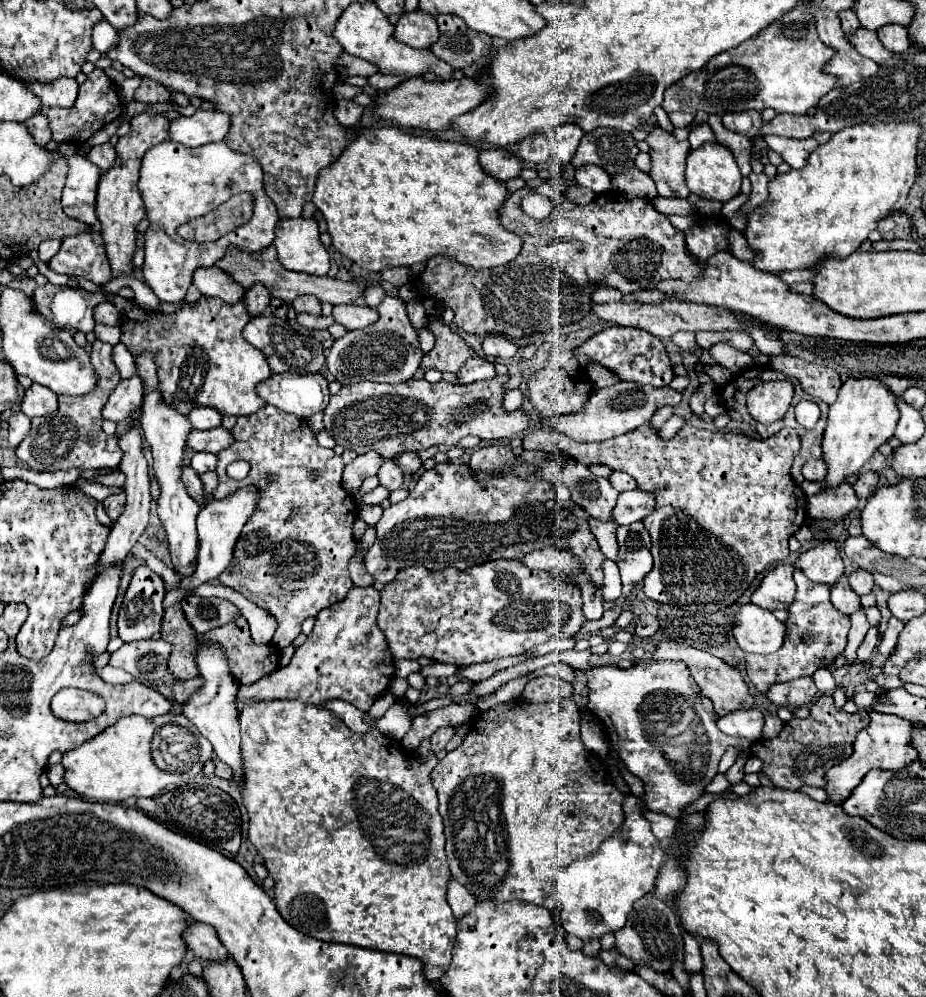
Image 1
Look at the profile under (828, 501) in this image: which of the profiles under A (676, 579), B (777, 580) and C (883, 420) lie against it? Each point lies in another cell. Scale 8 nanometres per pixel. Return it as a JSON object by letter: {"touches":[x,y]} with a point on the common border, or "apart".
{"A":{"touches":[806,506]},"B":"apart","C":{"touches":[828,489]}}

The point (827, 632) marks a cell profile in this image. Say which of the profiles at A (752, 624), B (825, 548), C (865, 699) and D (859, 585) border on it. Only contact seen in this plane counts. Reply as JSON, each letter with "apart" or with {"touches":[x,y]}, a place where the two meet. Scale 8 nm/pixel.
{"A":{"touches":[773,651]},"B":{"touches":[810,578]},"C":"apart","D":"apart"}

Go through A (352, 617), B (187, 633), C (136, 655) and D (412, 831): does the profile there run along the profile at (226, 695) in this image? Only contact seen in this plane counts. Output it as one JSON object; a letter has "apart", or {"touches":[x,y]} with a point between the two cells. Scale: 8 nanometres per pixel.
{"A":{"touches":[234,698]},"B":{"touches":[196,660]},"C":"apart","D":{"touches":[240,749]}}

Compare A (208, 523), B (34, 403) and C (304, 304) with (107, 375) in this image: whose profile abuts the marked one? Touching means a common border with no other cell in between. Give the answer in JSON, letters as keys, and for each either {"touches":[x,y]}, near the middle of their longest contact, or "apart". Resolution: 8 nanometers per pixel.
{"A":"apart","B":{"touches":[49,414]},"C":"apart"}

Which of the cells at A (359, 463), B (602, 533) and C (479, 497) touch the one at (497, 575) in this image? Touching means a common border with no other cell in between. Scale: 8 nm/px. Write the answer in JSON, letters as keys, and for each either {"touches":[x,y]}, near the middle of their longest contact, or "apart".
{"A":"apart","B":"apart","C":{"touches":[452,566]}}

